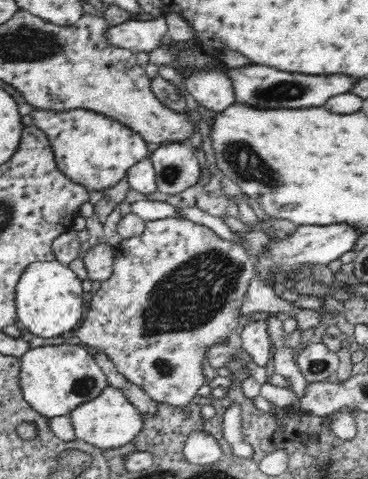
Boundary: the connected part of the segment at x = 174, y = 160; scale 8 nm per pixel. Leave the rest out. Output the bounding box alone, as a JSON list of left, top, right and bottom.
[149,144,202,195]

